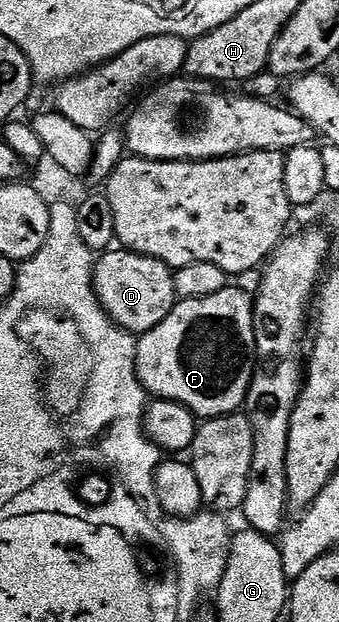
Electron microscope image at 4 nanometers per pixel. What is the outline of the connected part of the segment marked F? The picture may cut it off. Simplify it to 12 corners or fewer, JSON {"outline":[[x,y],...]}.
{"outline":[[252,292],[185,299],[135,345],[143,390],[236,414],[255,372]]}

